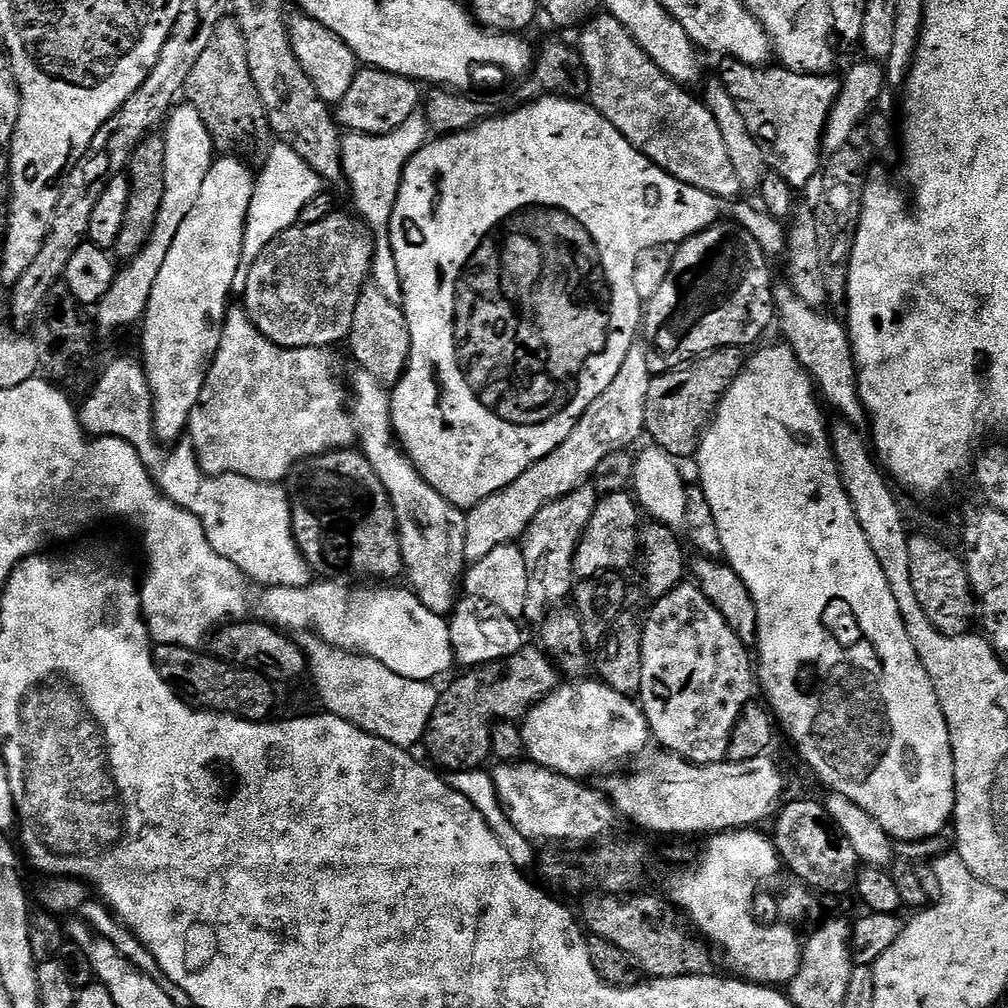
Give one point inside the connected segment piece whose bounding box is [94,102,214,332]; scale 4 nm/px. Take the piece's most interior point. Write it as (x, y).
(189, 157)

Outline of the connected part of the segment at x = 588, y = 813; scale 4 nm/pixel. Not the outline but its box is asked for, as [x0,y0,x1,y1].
[490,762,618,846]

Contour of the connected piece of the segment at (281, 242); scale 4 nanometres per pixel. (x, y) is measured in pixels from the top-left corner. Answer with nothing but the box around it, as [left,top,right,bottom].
[242,210,378,349]

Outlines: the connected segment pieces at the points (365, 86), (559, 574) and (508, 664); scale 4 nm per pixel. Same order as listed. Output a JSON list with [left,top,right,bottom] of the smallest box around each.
[[335,67,422,136],[522,482,598,621],[422,646,562,774]]

